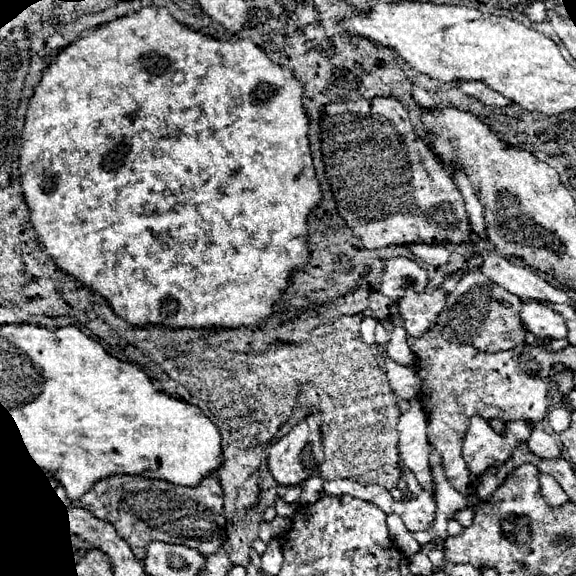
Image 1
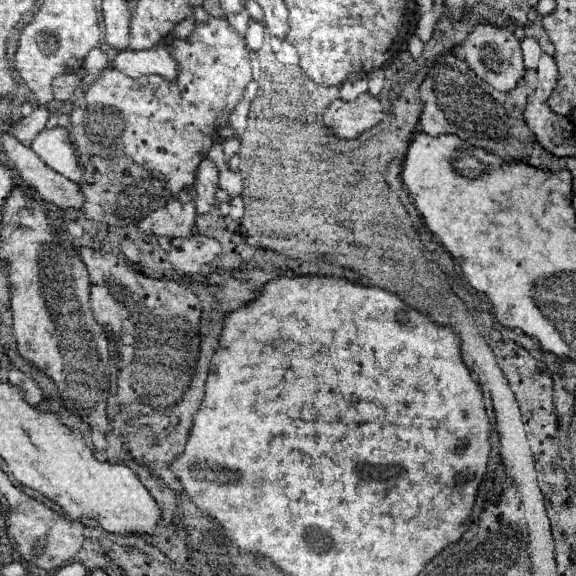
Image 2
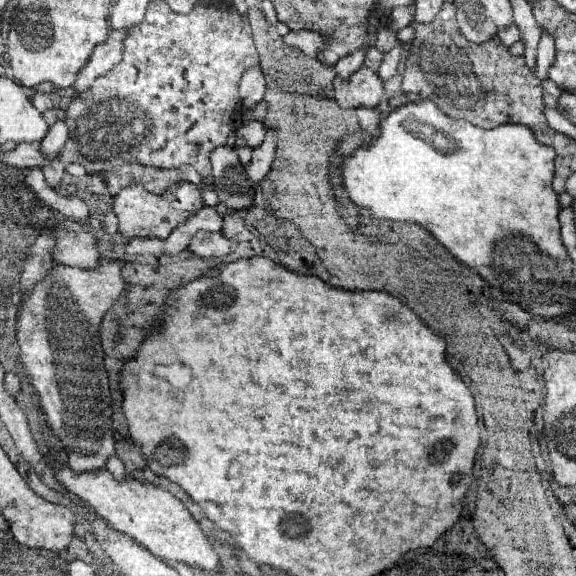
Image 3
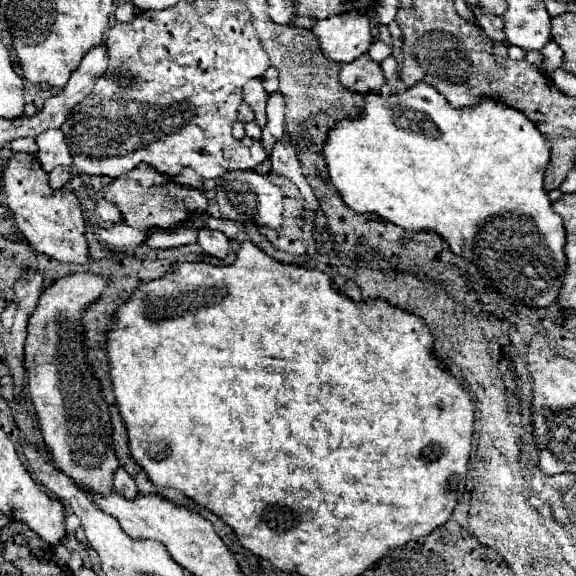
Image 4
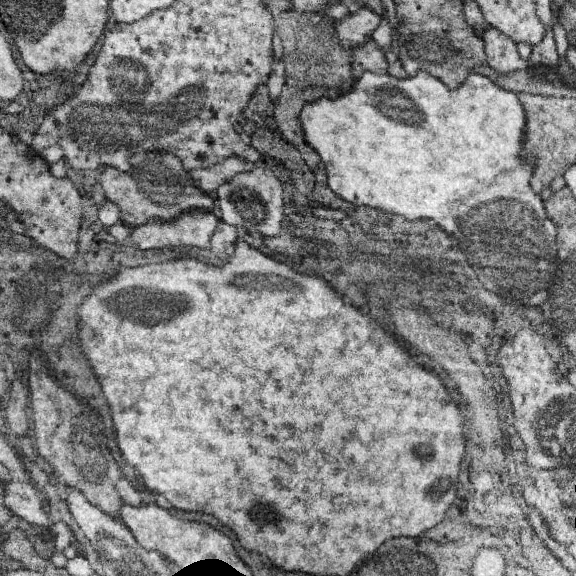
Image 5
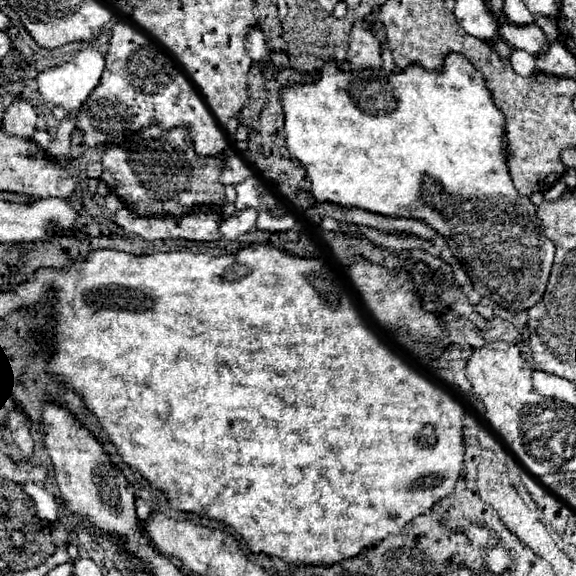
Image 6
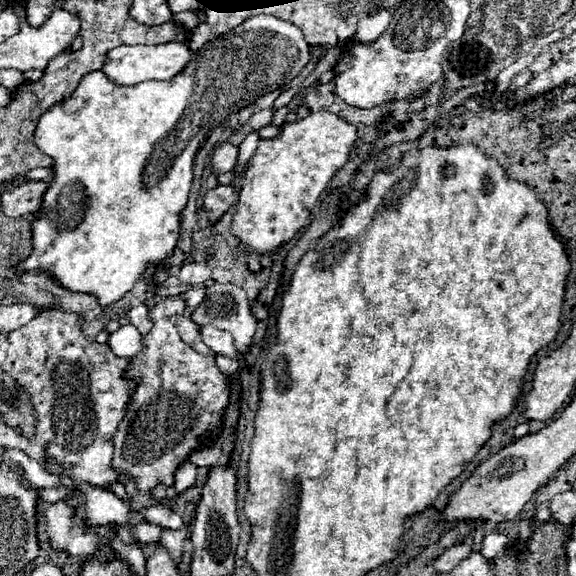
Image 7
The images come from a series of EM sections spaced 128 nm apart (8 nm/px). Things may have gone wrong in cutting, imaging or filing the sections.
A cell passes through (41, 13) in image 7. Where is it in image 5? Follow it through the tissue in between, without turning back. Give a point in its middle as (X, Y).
(508, 9)

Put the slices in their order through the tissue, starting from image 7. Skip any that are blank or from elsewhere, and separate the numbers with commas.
7, 6, 5, 4, 3, 2, 1

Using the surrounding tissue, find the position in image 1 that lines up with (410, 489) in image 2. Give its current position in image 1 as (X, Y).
(98, 150)

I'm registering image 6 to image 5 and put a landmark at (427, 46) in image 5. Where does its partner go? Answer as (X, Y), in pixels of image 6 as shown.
(420, 53)

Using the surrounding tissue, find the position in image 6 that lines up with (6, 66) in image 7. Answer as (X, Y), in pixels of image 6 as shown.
(499, 7)

